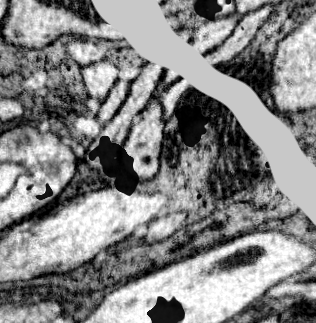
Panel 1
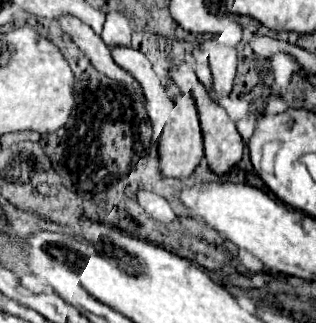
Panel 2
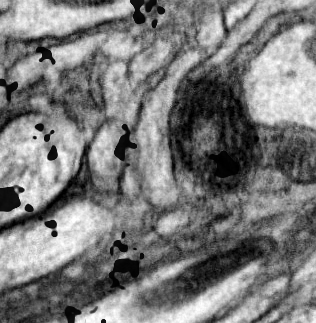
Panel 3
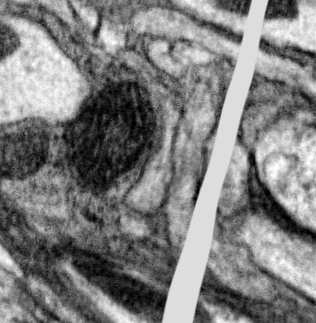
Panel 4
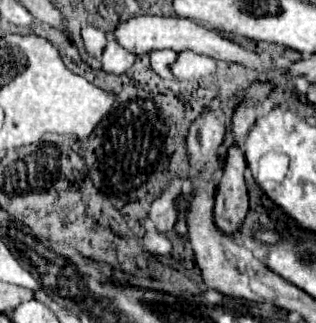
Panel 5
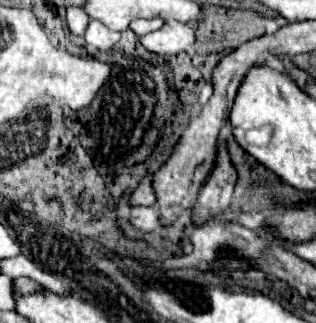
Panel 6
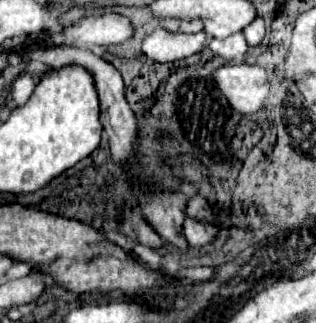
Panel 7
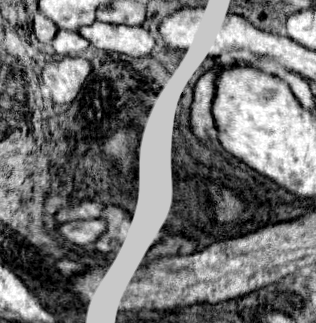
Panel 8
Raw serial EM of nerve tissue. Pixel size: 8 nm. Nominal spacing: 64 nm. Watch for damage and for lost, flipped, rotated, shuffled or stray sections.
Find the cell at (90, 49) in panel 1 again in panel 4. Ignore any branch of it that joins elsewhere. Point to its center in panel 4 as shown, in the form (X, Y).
(192, 55)

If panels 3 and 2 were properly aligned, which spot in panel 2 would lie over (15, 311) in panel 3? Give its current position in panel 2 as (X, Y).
(308, 307)

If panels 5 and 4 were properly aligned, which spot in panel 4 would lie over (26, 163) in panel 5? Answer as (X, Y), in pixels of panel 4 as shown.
(13, 142)

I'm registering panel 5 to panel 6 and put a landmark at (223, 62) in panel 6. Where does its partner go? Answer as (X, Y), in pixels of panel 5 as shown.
(237, 93)

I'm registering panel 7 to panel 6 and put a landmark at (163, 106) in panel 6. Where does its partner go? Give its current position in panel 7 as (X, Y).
(168, 113)

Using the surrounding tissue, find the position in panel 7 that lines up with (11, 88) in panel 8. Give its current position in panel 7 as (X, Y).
(296, 97)

